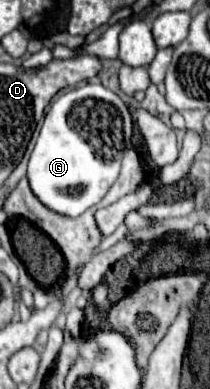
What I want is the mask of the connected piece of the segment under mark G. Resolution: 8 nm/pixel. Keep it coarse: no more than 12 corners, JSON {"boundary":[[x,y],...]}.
{"boundary":[[101,84],[59,96],[27,166],[67,218],[99,204],[127,148],[127,104]]}

